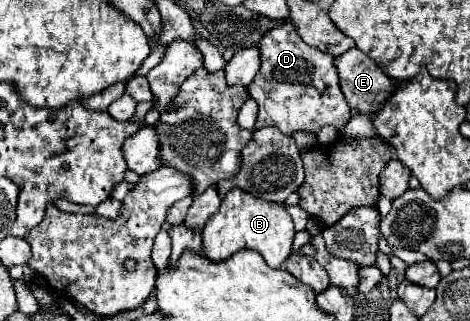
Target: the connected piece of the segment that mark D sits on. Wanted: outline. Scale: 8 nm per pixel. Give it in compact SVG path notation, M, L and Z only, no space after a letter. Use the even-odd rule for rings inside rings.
M282 23L280 27L268 31L258 47L262 67L248 85L248 93L260 109L256 129L274 125L286 135L292 135L294 131L310 131L316 135L322 125L342 129L348 123L352 115L340 91L332 55L306 45L292 23Z

